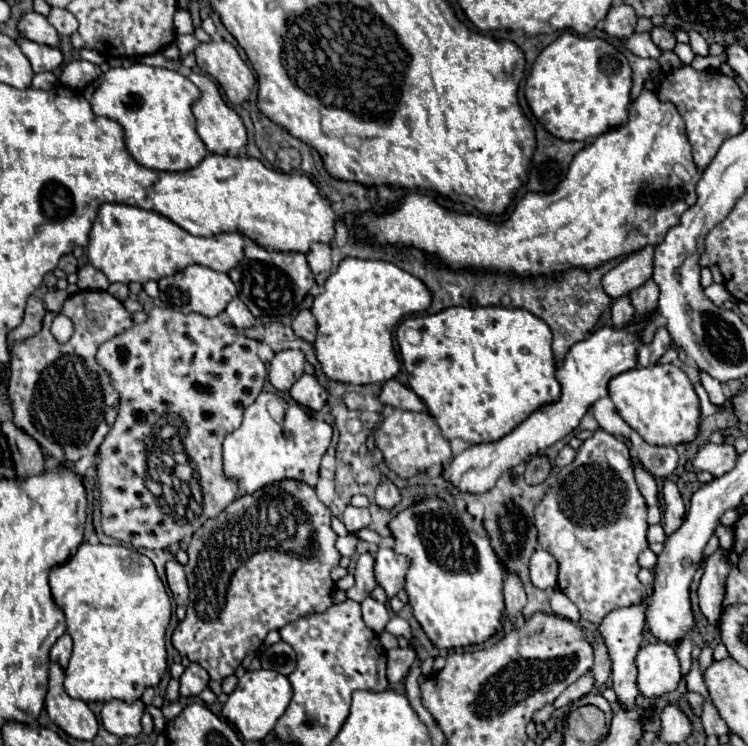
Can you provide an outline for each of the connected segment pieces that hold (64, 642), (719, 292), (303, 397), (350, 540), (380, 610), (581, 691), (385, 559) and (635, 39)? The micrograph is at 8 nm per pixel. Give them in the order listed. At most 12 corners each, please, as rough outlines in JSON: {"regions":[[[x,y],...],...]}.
{"regions":[[[65,635],[53,645],[51,661],[65,669],[71,659],[71,637]],[[709,285],[705,289],[707,299],[717,307],[731,297],[725,285]],[[303,375],[291,397],[313,411],[321,411],[329,391],[311,375]],[[347,533],[337,539],[337,549],[341,555],[351,557],[355,553],[357,537]],[[367,597],[361,603],[363,621],[381,633],[389,621],[383,603]],[[591,671],[579,677],[555,699],[553,707],[563,709],[593,689]],[[375,553],[375,577],[389,597],[403,589],[407,559]],[[635,33],[625,41],[627,49],[639,57],[658,59],[662,51],[651,33]]]}

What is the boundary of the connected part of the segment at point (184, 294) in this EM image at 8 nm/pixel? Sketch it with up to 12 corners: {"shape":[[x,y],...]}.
{"shape":[[203,265],[159,279],[159,299],[217,317],[237,297],[227,273]]}

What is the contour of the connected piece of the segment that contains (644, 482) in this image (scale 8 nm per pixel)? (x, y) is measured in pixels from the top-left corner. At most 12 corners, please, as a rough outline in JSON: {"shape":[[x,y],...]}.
{"shape":[[641,465],[635,481],[647,505],[659,505],[657,483]]}

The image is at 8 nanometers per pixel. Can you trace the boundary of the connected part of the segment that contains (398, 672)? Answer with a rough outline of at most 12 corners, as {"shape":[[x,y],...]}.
{"shape":[[415,649],[387,651],[387,679],[399,683],[415,661]]}

